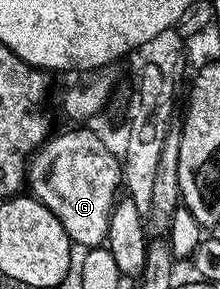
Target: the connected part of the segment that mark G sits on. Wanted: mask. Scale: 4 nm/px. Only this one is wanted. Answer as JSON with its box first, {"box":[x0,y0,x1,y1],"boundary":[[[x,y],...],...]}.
{"box":[35,129,122,248],"boundary":[[[73,129],[77,130],[67,131],[57,143],[56,141],[52,143],[53,159],[49,162],[49,175],[38,184],[35,194],[39,201],[57,217],[59,224],[63,224],[70,242],[81,248],[101,248],[106,245],[109,236],[109,217],[119,201],[117,189],[121,186],[122,163],[107,150],[96,129]]]}

